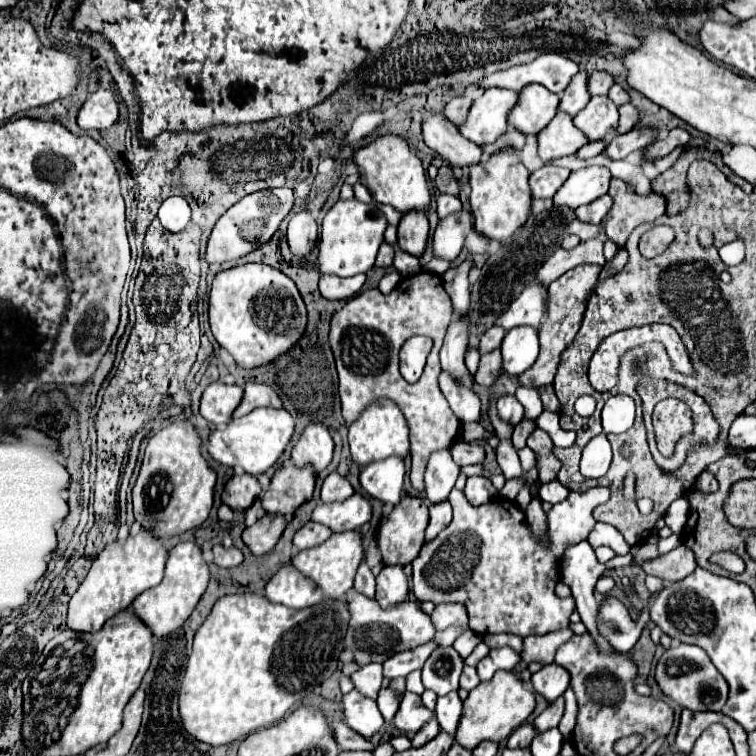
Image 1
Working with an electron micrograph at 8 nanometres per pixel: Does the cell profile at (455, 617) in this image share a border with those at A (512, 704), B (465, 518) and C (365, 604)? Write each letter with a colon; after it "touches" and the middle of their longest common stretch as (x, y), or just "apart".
A: apart
B: touches (458, 602)
C: touches (432, 623)

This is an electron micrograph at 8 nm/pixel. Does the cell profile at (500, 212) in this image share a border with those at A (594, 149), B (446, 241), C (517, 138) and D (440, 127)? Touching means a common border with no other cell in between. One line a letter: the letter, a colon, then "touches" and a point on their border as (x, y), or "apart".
A: apart
B: touches (473, 220)
C: touches (504, 147)
D: touches (472, 164)

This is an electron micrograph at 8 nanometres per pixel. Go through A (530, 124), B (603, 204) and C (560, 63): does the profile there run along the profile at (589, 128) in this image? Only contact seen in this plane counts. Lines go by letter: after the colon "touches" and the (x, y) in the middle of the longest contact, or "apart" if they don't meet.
A: apart
B: apart
C: apart

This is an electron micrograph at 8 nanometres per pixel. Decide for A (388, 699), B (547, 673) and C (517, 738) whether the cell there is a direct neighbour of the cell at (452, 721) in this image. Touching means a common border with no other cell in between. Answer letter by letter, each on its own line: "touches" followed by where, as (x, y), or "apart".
A: apart
B: apart
C: apart

